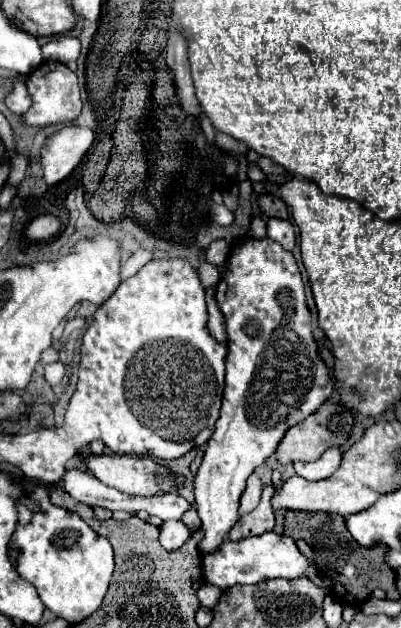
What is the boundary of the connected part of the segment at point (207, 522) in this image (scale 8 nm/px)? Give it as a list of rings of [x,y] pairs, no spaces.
[[[242,240],[232,246],[226,272],[216,284],[216,302],[226,318],[228,358],[226,358],[226,388],[216,430],[208,440],[202,466],[194,480],[196,512],[202,520],[204,538],[200,554],[218,552],[226,542],[228,532],[238,522],[240,496],[246,488],[248,476],[262,466],[278,448],[288,428],[302,424],[316,412],[332,394],[332,376],[328,364],[318,356],[318,346],[310,330],[310,310],[306,306],[304,284],[292,252],[280,248],[274,240]]]

